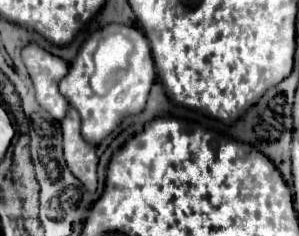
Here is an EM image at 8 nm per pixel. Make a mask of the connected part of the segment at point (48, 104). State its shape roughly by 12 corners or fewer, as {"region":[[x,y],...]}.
{"region":[[30,42],[22,50],[38,104],[62,120],[68,100],[58,82],[68,62]]}

